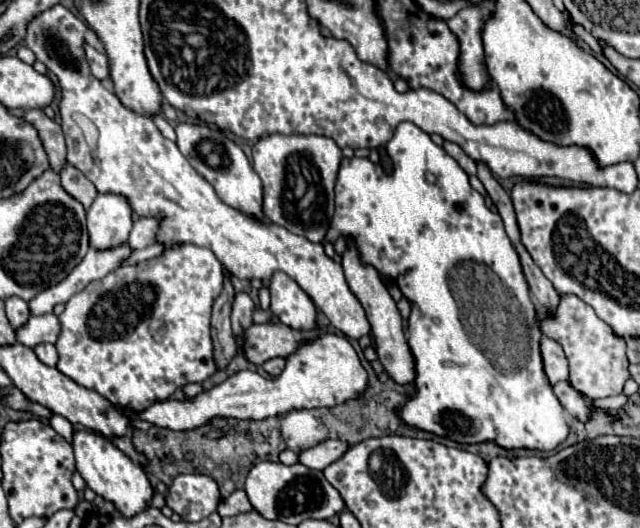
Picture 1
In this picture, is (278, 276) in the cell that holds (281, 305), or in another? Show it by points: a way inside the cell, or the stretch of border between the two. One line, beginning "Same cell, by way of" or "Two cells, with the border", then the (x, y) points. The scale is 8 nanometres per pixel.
Same cell, by way of (283, 294)

